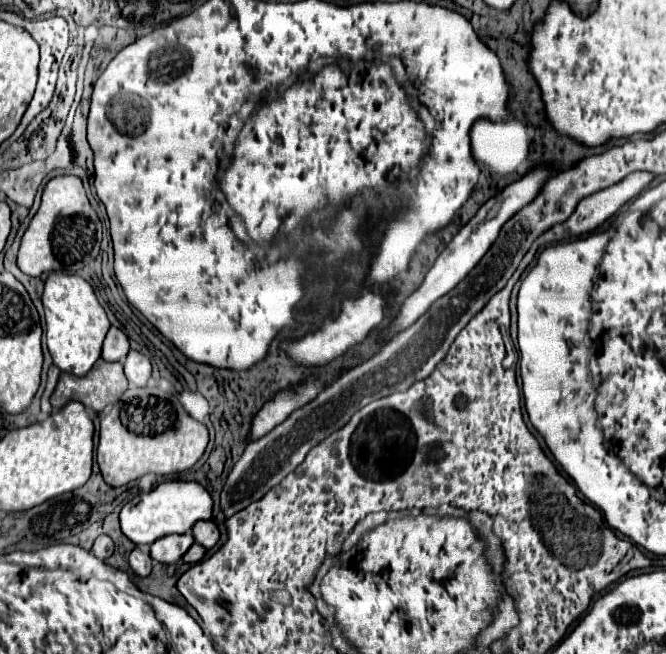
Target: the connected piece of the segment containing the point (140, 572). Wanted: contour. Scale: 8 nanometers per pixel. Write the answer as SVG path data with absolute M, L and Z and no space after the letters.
M136 547L136 549L130 553L128 563L130 563L130 569L132 569L138 577L148 577L150 571L152 571L150 553L148 553L148 549L144 549L144 547Z

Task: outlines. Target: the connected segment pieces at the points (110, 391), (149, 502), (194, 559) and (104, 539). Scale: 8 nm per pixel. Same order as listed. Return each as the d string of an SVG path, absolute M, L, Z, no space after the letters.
M98 359L92 371L88 371L84 377L62 373L50 397L50 403L54 409L62 409L68 401L80 401L82 405L100 413L108 405L114 405L126 387L128 381L122 363L108 363L104 359Z
M164 481L152 491L134 497L128 505L122 507L120 511L122 533L136 545L150 545L164 535L188 533L196 521L210 519L212 505L214 501L206 487L202 487L196 481Z
M194 543L190 549L188 549L188 553L184 555L184 563L198 563L202 557L206 555L206 549L202 547L202 545L198 545L198 543Z
M100 535L100 537L94 541L92 553L94 553L100 561L108 559L108 557L114 553L114 543L112 543L112 539L110 539L108 535Z

